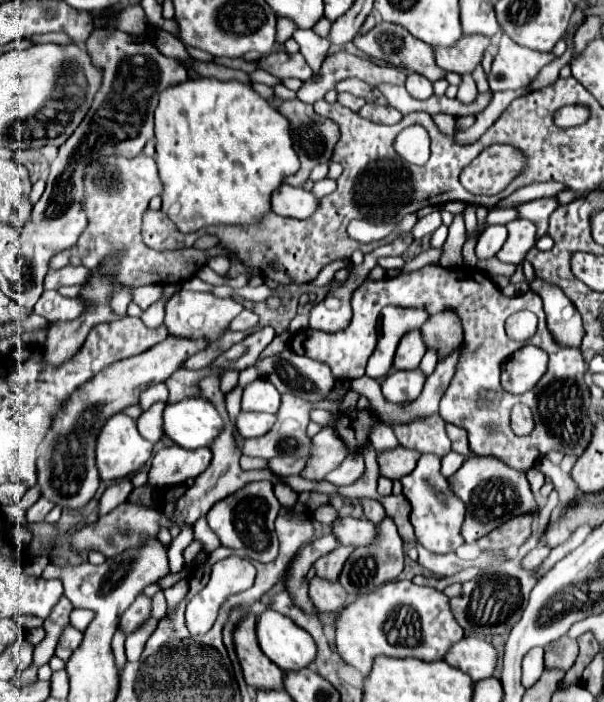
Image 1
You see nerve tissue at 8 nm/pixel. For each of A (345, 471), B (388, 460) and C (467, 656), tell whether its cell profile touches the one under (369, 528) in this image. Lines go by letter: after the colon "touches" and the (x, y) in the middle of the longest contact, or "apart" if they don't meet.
A: apart
B: apart
C: apart

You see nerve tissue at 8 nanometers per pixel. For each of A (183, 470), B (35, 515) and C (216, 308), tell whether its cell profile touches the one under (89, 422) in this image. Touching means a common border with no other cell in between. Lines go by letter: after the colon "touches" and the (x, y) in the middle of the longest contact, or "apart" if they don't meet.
A: apart
B: touches (48, 499)
C: touches (190, 337)

